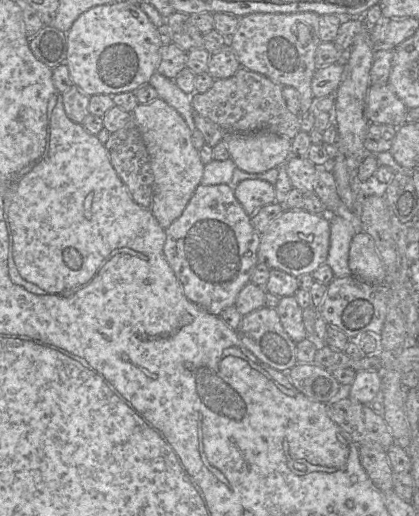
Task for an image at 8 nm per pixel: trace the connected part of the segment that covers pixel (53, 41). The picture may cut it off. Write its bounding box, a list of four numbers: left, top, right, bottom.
[29,26,67,69]

